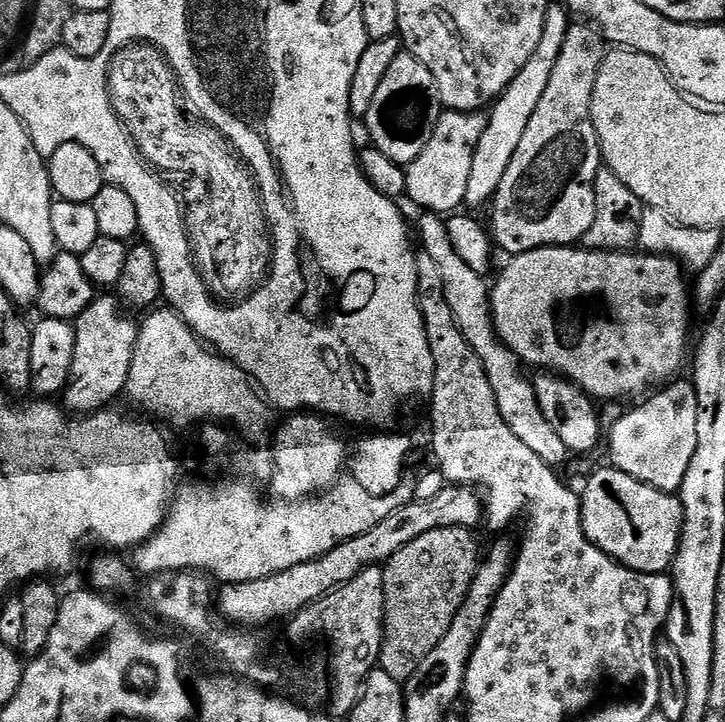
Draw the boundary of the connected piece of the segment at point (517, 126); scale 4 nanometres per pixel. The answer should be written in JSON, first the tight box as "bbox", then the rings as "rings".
{"bbox":[464,3,570,208],"rings":[[[549,3],[546,20],[542,26],[542,38],[534,54],[530,54],[530,62],[518,70],[514,82],[506,86],[506,90],[491,105],[488,112],[486,130],[478,138],[478,146],[472,155],[470,180],[466,182],[464,204],[467,207],[480,208],[495,197],[498,186],[506,174],[506,166],[510,166],[510,158],[514,158],[514,150],[518,150],[518,142],[522,142],[522,134],[526,134],[526,126],[530,123],[530,114],[538,107],[542,98],[542,90],[546,90],[546,82],[550,82],[550,70],[554,70],[554,62],[558,62],[558,54],[562,50],[562,42],[566,42],[566,34],[570,27],[570,13],[563,3]]]}

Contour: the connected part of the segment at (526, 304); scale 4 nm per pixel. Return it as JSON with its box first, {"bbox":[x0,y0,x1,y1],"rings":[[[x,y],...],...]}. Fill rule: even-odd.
{"bbox":[490,246,690,402],"rings":[[[557,246],[554,248],[535,248],[529,252],[513,256],[507,262],[509,264],[501,270],[496,284],[494,280],[490,288],[492,319],[501,342],[508,347],[509,352],[516,357],[517,361],[523,362],[529,369],[532,367],[540,368],[536,370],[551,370],[553,373],[571,380],[573,384],[577,384],[589,396],[600,402],[623,401],[623,396],[632,396],[635,392],[642,391],[647,384],[656,384],[652,386],[663,385],[679,373],[676,371],[680,368],[680,359],[684,356],[684,343],[688,340],[690,288],[689,285],[688,288],[684,285],[685,269],[673,257],[641,254],[636,250],[600,251],[583,246]]]}

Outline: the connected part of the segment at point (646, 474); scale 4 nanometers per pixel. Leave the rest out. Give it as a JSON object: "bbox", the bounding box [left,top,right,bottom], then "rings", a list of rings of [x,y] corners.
{"bbox":[606,379,698,494],"rings":[[[673,379],[653,391],[656,393],[633,412],[625,411],[611,425],[612,433],[606,436],[608,452],[612,455],[611,467],[630,474],[630,478],[638,478],[638,482],[646,482],[646,486],[673,494],[679,493],[682,478],[686,478],[686,469],[690,466],[690,458],[694,458],[694,446],[698,446],[698,398],[691,379],[680,379]]]}

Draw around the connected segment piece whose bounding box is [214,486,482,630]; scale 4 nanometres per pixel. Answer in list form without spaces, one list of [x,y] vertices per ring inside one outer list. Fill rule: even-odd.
[[[445,486],[434,498],[415,499],[406,506],[398,506],[398,510],[386,514],[378,526],[366,530],[366,534],[358,534],[358,538],[350,538],[342,542],[342,546],[334,546],[334,550],[322,554],[317,560],[290,566],[290,570],[282,570],[265,580],[223,585],[214,596],[215,611],[221,621],[248,630],[255,629],[255,624],[268,624],[271,620],[287,621],[303,608],[309,608],[326,594],[350,582],[350,578],[362,574],[362,570],[387,564],[391,556],[398,554],[406,542],[414,542],[418,534],[430,534],[430,530],[442,530],[442,526],[475,529],[476,523],[481,523],[481,520],[482,496],[477,489]]]

